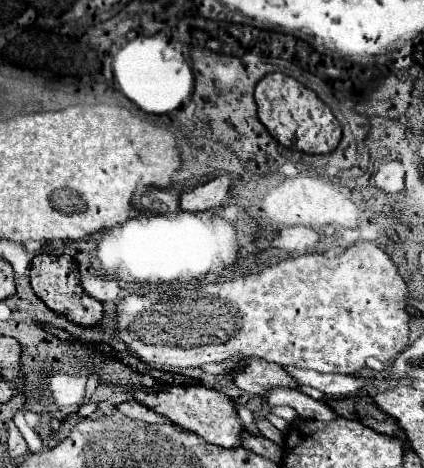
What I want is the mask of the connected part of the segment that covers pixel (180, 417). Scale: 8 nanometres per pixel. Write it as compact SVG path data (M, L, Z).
M159 385L153 387L141 387L133 393L133 399L141 405L147 405L151 411L163 415L173 425L195 431L201 435L207 443L219 445L219 447L239 447L241 445L241 433L245 427L241 425L241 419L235 411L235 405L231 399L227 399L223 393L203 387L203 385Z

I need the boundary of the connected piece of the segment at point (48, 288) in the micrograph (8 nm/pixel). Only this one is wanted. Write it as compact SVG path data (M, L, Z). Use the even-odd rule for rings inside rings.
M39 253L33 257L31 261L31 269L29 269L29 277L31 277L31 287L37 293L37 297L41 297L41 301L57 311L67 315L69 321L77 323L77 325L97 325L101 321L101 303L97 299L93 299L79 283L79 269L77 269L77 261L71 255L51 255L51 253Z

